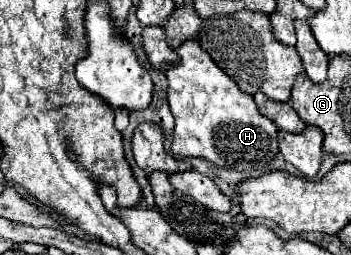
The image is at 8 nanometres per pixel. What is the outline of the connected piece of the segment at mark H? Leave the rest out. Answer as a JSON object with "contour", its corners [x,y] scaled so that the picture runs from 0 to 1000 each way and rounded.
{"contour":[[[533,153],[521,176],[499,192],[510,216],[504,255],[481,255],[470,271],[476,294],[476,388],[487,443],[499,459],[499,506],[493,506],[493,545],[487,545],[487,592],[516,616],[584,616],[607,631],[613,647],[647,655],[647,663],[675,663],[675,671],[704,671],[704,663],[732,663],[732,655],[761,655],[783,608],[789,608],[789,498],[738,443],[726,396],[715,373],[698,373],[652,294],[641,294],[607,231],[573,192],[573,176],[556,153]]]}

